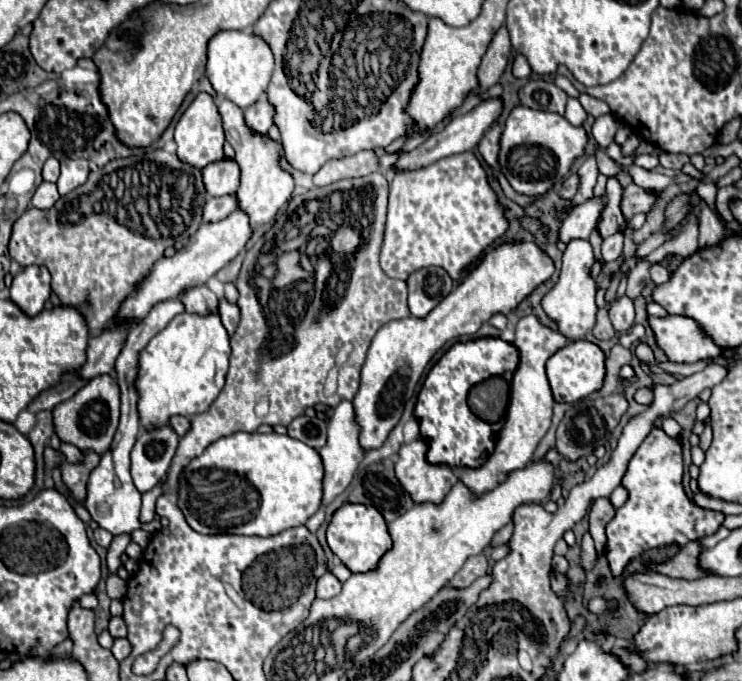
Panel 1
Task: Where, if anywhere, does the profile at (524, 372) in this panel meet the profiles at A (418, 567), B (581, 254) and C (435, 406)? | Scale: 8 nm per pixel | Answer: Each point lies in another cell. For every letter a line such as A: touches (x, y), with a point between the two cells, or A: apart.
A: touches (494, 486)
B: touches (562, 334)
C: touches (486, 458)

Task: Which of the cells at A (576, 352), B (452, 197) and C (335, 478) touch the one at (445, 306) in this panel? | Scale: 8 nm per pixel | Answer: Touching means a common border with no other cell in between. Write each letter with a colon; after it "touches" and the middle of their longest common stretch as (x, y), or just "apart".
A: apart
B: touches (477, 260)
C: touches (358, 427)

